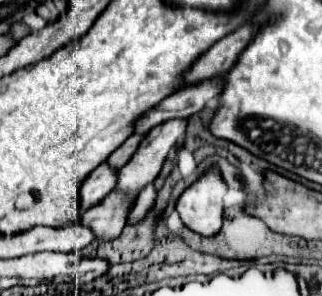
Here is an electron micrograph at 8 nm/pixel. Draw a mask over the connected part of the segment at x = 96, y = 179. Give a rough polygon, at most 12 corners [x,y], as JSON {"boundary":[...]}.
{"boundary":[[101,163],[85,185],[97,185],[97,203],[117,185],[117,169]]}

